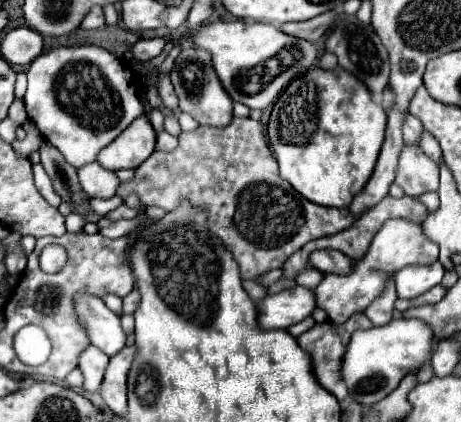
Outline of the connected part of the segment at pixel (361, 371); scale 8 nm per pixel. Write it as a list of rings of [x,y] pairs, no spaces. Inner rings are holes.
[[[396,318],[386,326],[372,328],[366,332],[354,332],[344,358],[344,380],[356,402],[362,406],[372,406],[386,398],[398,388],[400,380],[408,372],[418,372],[434,354],[434,330],[418,318]]]

